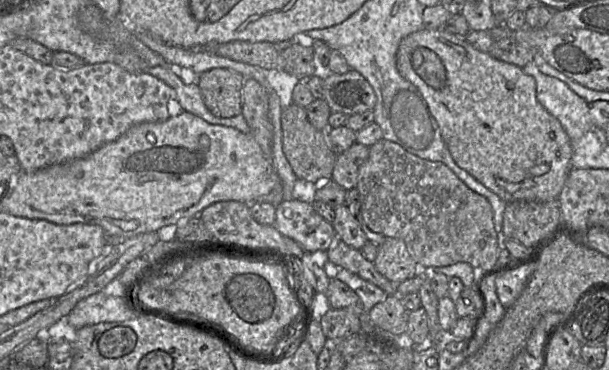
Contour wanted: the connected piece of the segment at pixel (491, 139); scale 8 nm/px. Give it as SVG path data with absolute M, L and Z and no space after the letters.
M421 29L406 36L400 43L396 55L397 69L400 75L412 83L421 92L431 115L435 118L443 140L455 163L471 174L498 195L507 204L514 201L547 202L557 199L571 167L572 146L570 139L561 123L552 116L537 100L536 82L534 77L523 72L522 68L500 61L487 52L481 52L472 47L464 37L449 33L443 29Z

